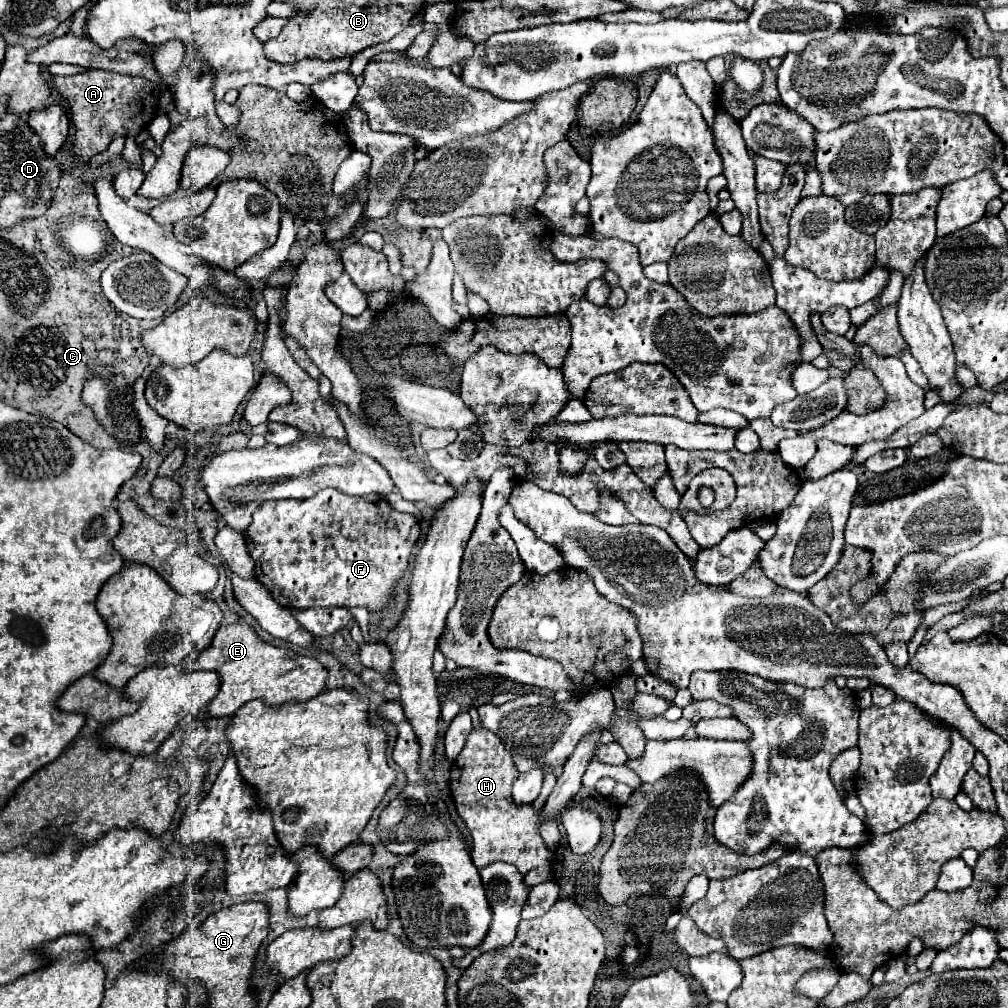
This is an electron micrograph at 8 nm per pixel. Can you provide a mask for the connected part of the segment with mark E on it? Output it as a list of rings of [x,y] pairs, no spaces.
[[[246,622],[224,626],[216,632],[210,648],[206,648],[196,662],[186,670],[216,670],[222,678],[220,690],[210,704],[210,716],[232,716],[236,708],[248,700],[262,698],[268,706],[280,706],[286,702],[306,702],[326,690],[328,668],[312,656],[300,656],[290,648],[278,648],[264,642],[258,632]]]

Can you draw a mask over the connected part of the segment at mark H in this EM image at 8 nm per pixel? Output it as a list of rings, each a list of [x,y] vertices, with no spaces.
[[[474,728],[464,744],[464,750],[452,764],[450,788],[460,818],[466,822],[472,834],[470,856],[478,868],[492,862],[510,862],[522,874],[536,866],[546,866],[552,860],[552,852],[540,840],[536,824],[540,824],[540,812],[532,804],[512,804],[512,784],[518,778],[516,764],[500,738],[486,728]]]

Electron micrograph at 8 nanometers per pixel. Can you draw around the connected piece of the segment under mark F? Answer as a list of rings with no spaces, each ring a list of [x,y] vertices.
[[[328,488],[328,492],[318,492],[316,496],[312,496],[308,500],[292,500],[292,498],[288,498],[288,500],[266,500],[254,512],[250,528],[248,528],[248,532],[244,532],[244,538],[246,538],[248,552],[250,552],[250,556],[256,562],[254,576],[272,592],[272,596],[278,600],[280,606],[284,606],[284,608],[298,608],[298,610],[306,610],[306,608],[330,608],[330,606],[340,606],[340,608],[362,606],[362,608],[366,608],[370,612],[370,616],[378,616],[382,620],[384,614],[386,614],[386,610],[388,610],[388,606],[396,598],[396,582],[406,574],[412,548],[416,546],[416,542],[420,538],[420,526],[418,526],[418,520],[412,514],[404,514],[404,512],[394,510],[380,496],[366,496],[366,498],[360,496],[358,498],[358,496],[348,496],[344,492],[336,492],[336,488]]]

